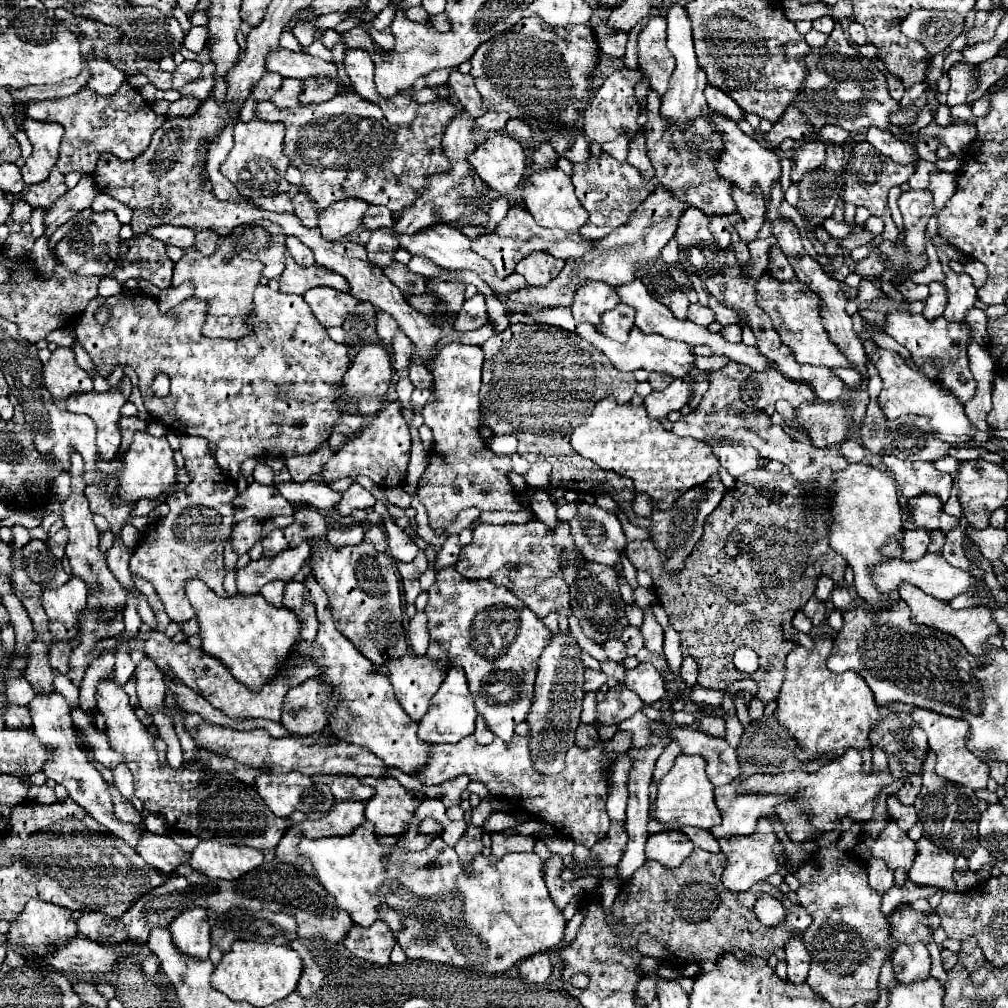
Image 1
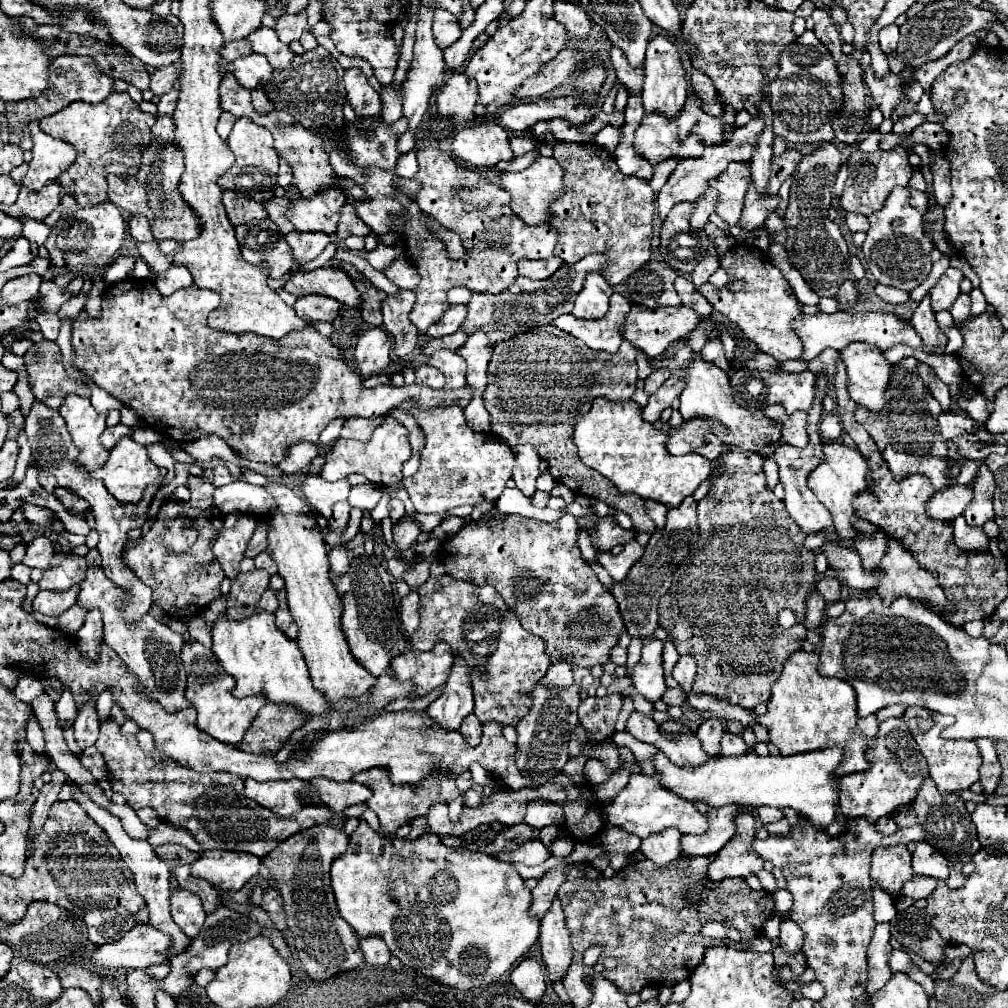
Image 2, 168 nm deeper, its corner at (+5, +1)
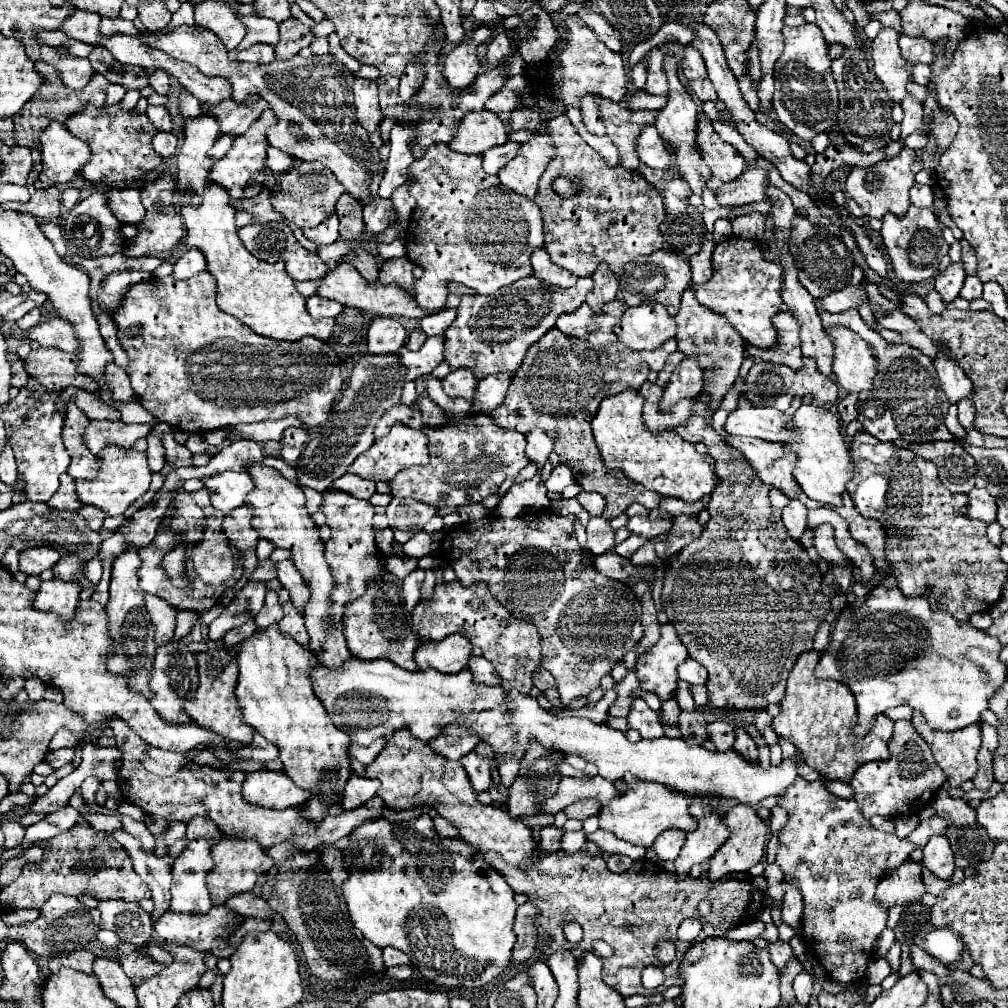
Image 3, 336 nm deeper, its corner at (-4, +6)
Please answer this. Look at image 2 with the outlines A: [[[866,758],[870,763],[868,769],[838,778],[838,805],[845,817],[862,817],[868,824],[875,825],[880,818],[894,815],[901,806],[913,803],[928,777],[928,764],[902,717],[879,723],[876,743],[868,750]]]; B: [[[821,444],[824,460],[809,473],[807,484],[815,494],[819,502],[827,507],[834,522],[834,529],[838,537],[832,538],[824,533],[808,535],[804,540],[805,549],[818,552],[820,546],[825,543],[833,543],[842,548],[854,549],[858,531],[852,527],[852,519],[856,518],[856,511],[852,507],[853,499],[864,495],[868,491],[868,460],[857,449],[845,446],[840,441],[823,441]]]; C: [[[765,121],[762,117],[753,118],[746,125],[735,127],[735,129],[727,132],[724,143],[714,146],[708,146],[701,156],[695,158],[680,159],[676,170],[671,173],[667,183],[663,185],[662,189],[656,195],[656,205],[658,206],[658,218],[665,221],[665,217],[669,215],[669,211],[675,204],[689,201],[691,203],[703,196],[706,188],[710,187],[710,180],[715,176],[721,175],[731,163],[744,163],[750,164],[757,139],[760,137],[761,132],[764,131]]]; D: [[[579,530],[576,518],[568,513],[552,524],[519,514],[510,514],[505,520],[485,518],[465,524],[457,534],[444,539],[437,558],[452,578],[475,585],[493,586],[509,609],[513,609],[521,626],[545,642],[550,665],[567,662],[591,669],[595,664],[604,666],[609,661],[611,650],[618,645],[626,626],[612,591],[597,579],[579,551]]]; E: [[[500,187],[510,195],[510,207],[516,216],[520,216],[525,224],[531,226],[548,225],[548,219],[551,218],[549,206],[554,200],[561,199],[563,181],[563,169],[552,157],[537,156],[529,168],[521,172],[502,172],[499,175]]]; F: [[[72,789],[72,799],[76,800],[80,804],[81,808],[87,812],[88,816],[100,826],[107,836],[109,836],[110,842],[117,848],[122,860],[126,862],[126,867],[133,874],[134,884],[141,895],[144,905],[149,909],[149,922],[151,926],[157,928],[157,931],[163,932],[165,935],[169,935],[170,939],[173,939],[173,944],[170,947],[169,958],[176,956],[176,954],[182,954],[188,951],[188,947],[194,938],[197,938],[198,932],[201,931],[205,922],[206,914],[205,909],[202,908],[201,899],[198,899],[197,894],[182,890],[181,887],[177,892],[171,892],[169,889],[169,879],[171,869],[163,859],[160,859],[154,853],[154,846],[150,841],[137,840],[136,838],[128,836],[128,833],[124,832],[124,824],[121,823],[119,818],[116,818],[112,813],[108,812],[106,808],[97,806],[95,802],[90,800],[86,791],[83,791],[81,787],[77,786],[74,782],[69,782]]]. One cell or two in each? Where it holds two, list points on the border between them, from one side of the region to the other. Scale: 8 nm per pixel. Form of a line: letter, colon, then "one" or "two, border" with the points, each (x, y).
A: one
B: one
C: one
D: one
E: one
F: two, border (172, 893), (168, 897), (168, 908), (172, 921), (192, 940)

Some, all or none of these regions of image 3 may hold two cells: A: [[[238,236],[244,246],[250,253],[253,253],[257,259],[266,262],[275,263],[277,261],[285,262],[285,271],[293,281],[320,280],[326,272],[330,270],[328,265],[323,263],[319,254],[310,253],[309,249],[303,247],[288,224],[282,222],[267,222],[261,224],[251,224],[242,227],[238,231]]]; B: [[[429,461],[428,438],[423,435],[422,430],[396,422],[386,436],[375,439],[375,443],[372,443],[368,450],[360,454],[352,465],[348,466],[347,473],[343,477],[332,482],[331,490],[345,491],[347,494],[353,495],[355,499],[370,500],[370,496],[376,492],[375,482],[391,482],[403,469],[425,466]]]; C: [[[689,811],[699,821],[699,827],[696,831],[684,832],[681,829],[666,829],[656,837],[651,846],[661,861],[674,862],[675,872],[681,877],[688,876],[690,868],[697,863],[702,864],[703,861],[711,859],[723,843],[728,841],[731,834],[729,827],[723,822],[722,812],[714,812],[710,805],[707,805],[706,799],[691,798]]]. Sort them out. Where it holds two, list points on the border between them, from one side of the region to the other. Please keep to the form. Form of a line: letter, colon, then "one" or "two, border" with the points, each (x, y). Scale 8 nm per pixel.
A: one
B: two, border (347, 473), (357, 474), (374, 482)
C: two, border (687, 832), (685, 841), (673, 861)

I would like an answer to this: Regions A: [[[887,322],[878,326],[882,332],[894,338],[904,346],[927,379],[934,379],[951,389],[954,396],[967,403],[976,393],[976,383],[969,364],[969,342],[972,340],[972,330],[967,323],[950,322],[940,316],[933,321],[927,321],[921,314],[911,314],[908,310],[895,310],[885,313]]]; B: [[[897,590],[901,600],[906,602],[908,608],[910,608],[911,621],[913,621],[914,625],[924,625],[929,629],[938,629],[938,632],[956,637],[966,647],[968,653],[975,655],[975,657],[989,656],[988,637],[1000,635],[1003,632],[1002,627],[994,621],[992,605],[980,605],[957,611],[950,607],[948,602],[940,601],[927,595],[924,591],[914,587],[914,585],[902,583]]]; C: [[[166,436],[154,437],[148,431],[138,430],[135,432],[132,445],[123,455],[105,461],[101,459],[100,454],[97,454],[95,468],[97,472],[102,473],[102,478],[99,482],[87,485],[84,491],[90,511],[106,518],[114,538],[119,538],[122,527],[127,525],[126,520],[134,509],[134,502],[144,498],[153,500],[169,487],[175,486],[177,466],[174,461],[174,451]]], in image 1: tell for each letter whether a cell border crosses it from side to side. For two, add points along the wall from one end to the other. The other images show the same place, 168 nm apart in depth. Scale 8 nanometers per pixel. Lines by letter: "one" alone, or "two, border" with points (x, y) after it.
A: one
B: one
C: two, border (120, 455), (117, 492), (122, 499), (133, 502)

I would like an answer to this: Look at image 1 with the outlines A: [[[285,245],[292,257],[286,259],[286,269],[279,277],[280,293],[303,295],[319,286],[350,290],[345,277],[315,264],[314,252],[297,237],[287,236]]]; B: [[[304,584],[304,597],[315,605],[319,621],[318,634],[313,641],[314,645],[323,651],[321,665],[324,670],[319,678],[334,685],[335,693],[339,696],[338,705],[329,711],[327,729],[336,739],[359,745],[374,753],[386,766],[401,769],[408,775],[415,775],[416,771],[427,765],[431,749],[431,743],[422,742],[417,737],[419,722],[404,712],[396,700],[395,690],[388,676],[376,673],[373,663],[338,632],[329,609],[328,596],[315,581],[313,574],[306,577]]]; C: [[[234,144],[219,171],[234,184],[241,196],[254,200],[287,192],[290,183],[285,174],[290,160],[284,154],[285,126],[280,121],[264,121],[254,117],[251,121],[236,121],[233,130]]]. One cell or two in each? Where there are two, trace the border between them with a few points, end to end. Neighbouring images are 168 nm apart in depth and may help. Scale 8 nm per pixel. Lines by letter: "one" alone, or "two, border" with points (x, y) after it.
A: two, border (291, 257), (303, 266), (315, 264)
B: one
C: one

